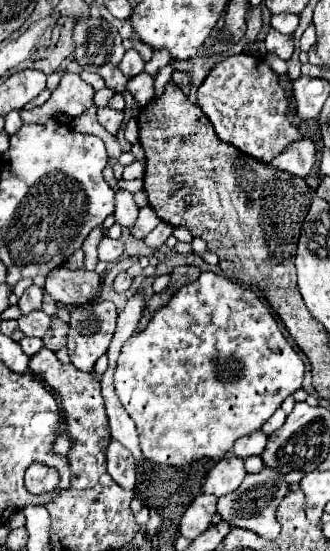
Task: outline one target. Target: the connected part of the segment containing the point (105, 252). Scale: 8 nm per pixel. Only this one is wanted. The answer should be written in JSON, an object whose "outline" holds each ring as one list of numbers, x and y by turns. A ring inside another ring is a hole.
{"outline":[[104,237,98,245,98,257,100,261,116,261,120,255,124,253,124,243,122,241,114,241,114,239,108,239]]}

